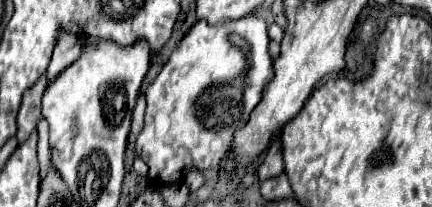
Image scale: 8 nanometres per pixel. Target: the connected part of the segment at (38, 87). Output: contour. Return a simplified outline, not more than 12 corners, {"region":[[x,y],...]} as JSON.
{"region":[[46,77],[24,93],[18,113],[18,143],[38,129]]}

